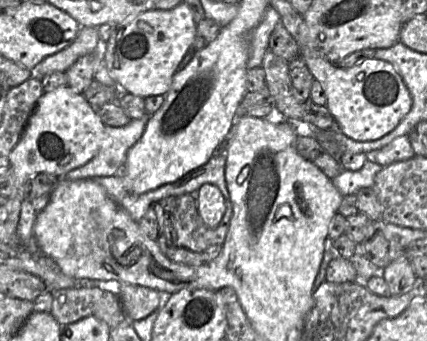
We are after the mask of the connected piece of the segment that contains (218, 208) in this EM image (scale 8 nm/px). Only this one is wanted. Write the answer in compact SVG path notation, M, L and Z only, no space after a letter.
M204 184L197 191L197 209L208 228L216 228L225 213L225 199L220 189L213 184Z

